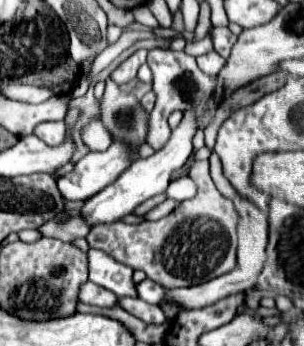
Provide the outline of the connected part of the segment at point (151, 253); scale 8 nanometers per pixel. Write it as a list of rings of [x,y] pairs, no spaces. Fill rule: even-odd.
[[[206,159],[192,165],[190,179],[196,183],[198,193],[192,199],[180,201],[170,215],[136,225],[96,225],[86,235],[88,245],[104,251],[118,263],[142,269],[150,279],[166,285],[168,289],[200,285],[202,281],[210,281],[232,271],[236,267],[236,225],[240,219],[234,203],[216,189]]]

